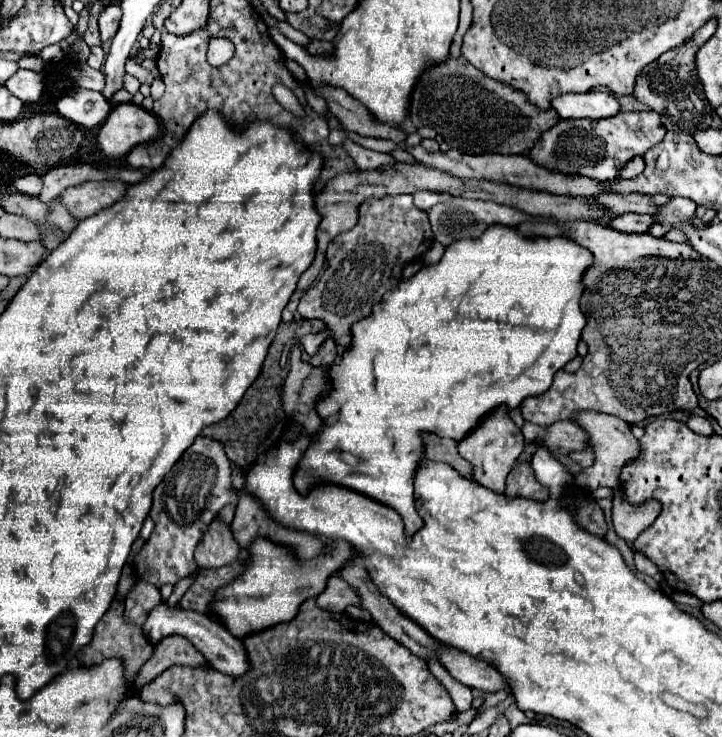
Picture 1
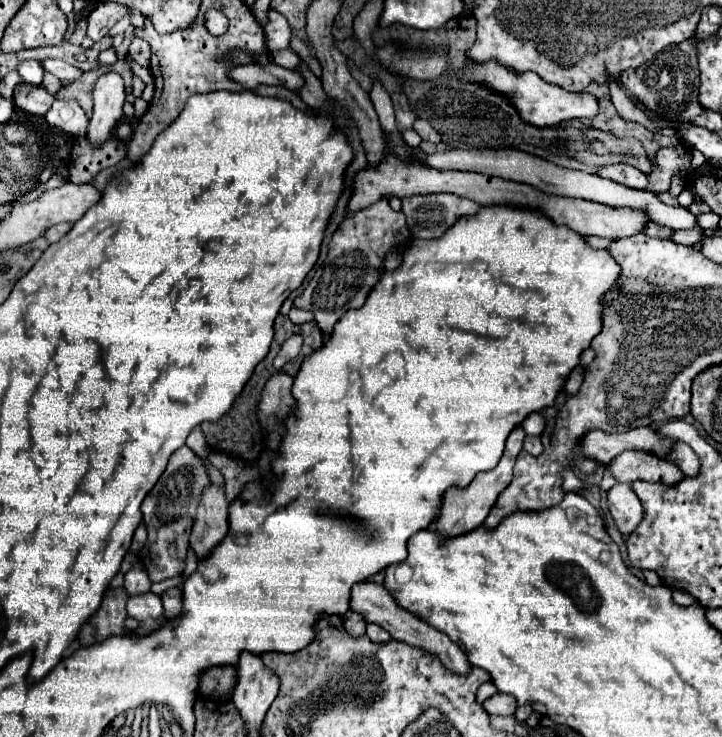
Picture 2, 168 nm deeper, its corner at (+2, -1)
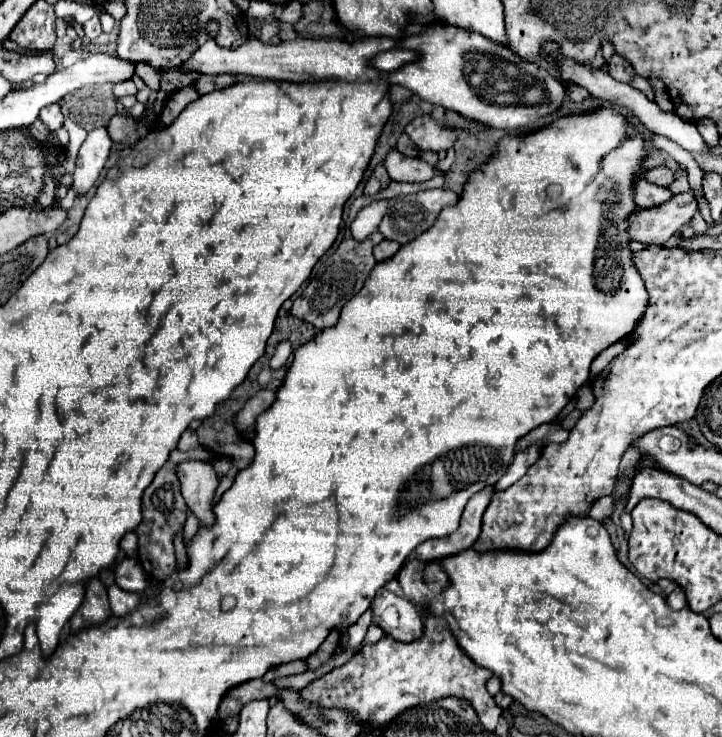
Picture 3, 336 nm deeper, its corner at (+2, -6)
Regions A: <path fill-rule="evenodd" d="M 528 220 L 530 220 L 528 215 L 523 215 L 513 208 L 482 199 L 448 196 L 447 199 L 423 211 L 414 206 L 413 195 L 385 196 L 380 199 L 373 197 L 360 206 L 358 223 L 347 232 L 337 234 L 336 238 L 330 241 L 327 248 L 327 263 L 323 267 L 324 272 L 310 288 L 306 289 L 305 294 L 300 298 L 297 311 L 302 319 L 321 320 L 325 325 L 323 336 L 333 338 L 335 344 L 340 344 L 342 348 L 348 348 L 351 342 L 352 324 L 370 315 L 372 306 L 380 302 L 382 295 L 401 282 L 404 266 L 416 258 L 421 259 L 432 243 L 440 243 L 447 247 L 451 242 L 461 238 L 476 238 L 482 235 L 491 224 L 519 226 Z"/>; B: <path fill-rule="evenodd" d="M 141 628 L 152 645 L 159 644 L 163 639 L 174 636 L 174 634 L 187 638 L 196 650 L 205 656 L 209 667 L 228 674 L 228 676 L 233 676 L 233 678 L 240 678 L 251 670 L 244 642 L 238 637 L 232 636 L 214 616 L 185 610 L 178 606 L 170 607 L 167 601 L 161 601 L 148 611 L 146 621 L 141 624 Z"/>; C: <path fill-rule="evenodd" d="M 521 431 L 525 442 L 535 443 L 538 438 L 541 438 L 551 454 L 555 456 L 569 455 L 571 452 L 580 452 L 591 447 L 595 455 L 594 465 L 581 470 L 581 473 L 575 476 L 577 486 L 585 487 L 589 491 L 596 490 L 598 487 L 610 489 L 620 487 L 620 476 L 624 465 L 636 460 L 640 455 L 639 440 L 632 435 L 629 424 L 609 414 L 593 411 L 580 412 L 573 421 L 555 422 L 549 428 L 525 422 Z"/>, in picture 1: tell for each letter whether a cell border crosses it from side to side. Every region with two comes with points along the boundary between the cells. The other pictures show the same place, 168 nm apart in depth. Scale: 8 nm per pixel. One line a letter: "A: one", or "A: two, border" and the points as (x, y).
A: two, border (425, 211), (430, 226), (434, 241)
B: one
C: two, border (573, 420), (588, 434), (591, 446)

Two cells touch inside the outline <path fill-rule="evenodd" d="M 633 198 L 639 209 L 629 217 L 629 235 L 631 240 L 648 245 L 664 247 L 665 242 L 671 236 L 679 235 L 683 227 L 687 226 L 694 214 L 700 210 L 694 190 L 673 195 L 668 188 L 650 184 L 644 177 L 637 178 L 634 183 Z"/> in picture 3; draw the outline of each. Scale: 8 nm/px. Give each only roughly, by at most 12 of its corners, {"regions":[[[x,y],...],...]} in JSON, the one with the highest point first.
{"regions":[[[637,178],[633,198],[639,209],[661,206],[672,197],[668,188]],[[694,190],[636,209],[629,235],[663,246],[700,210]]]}

